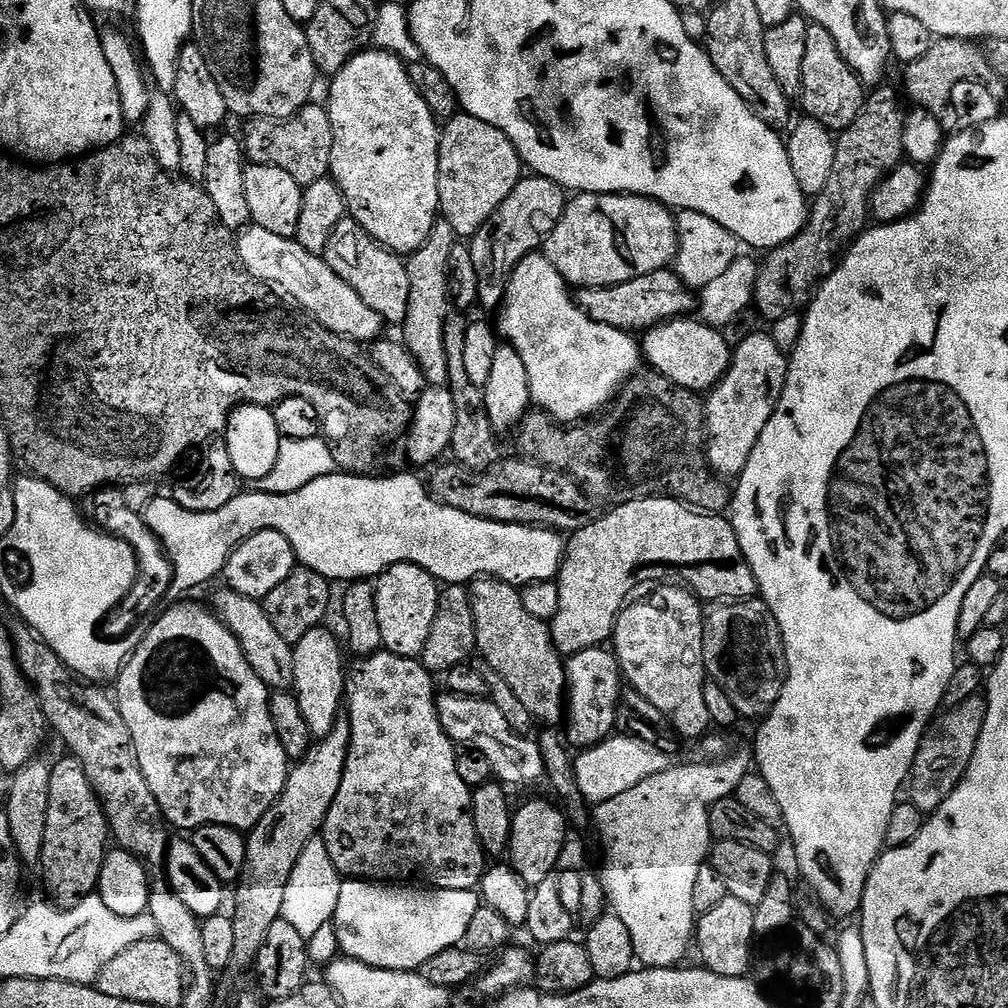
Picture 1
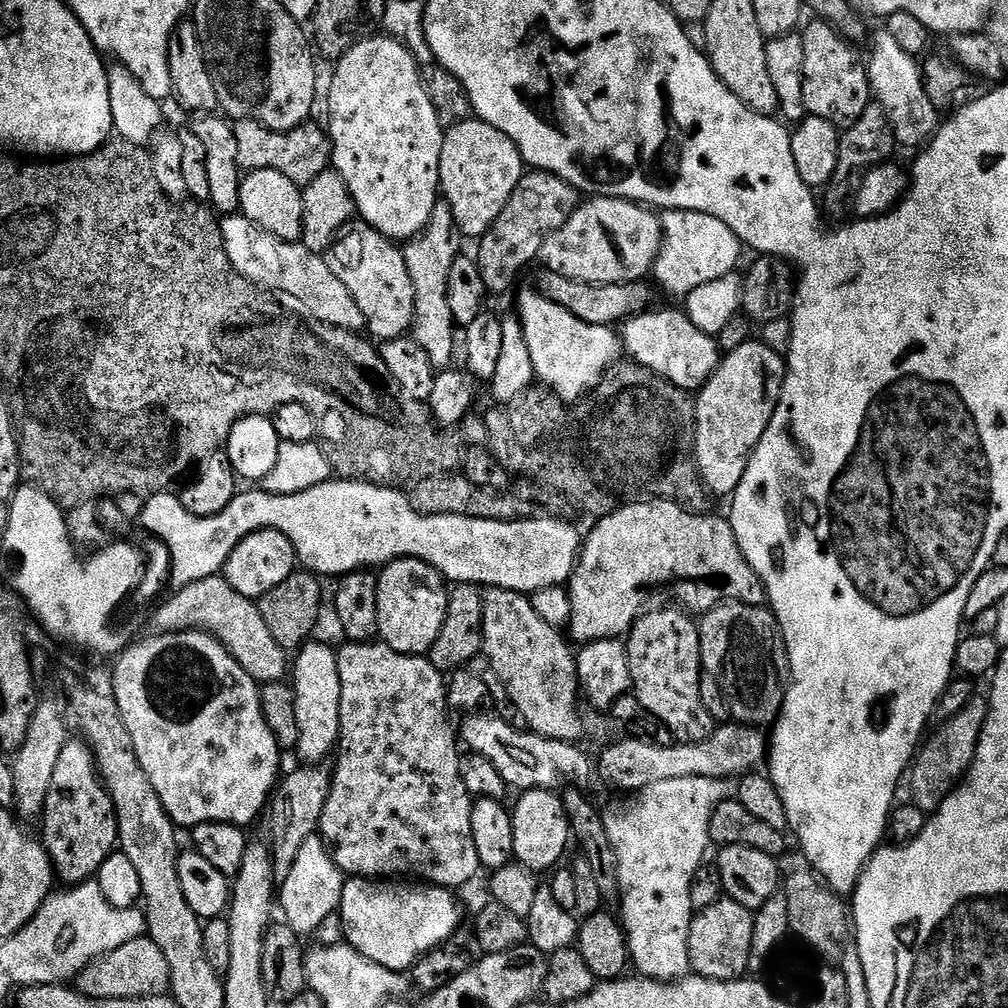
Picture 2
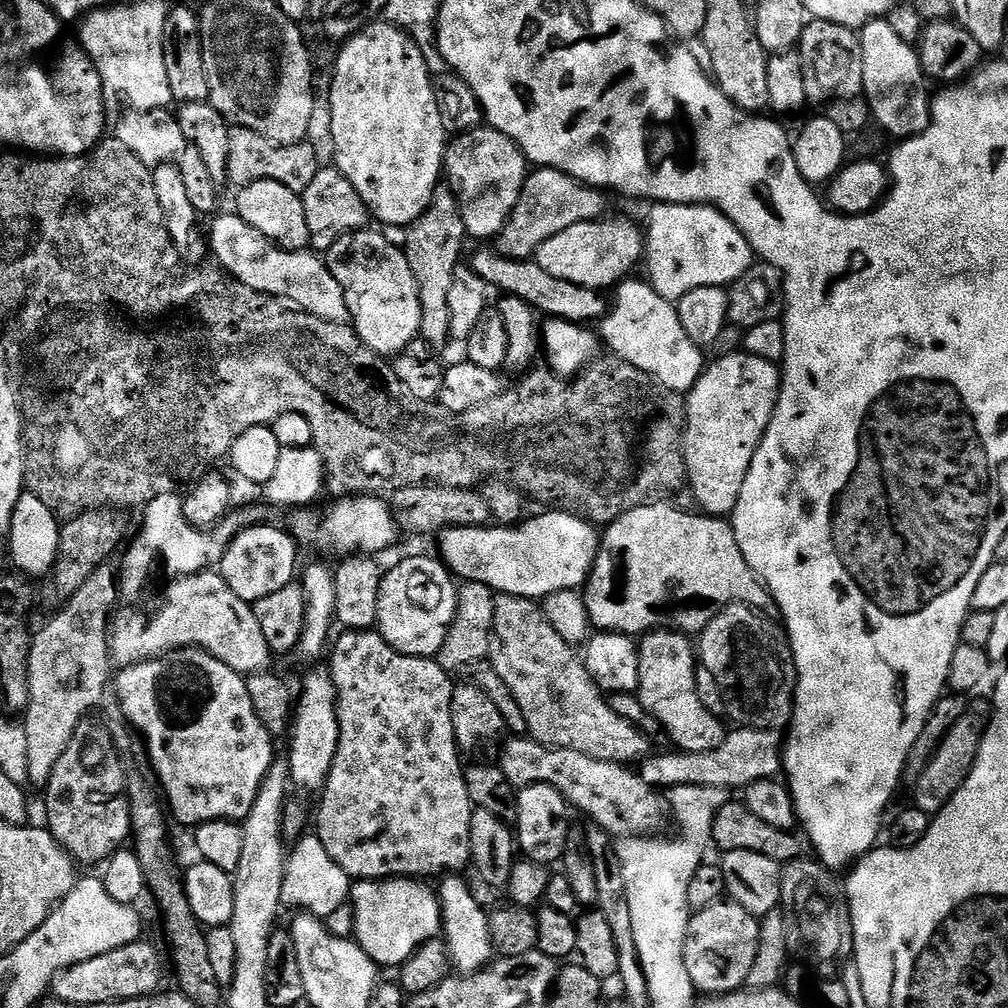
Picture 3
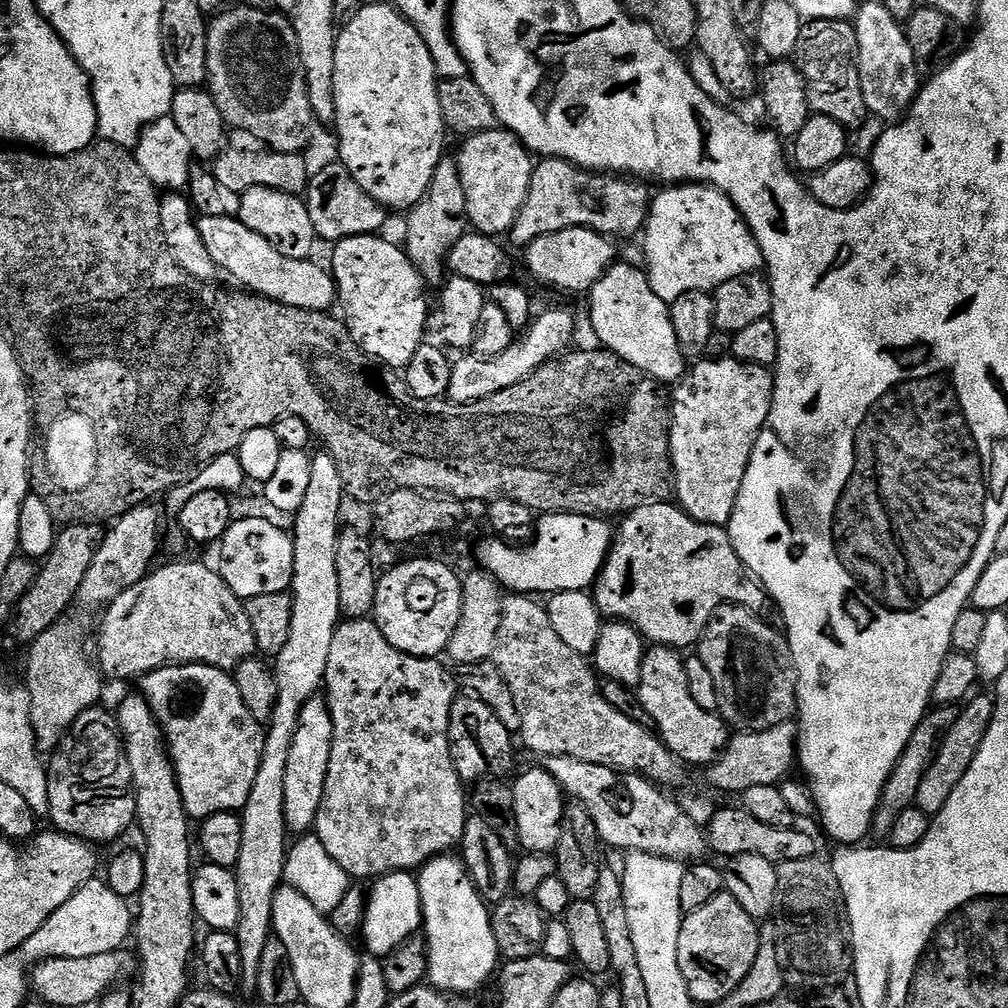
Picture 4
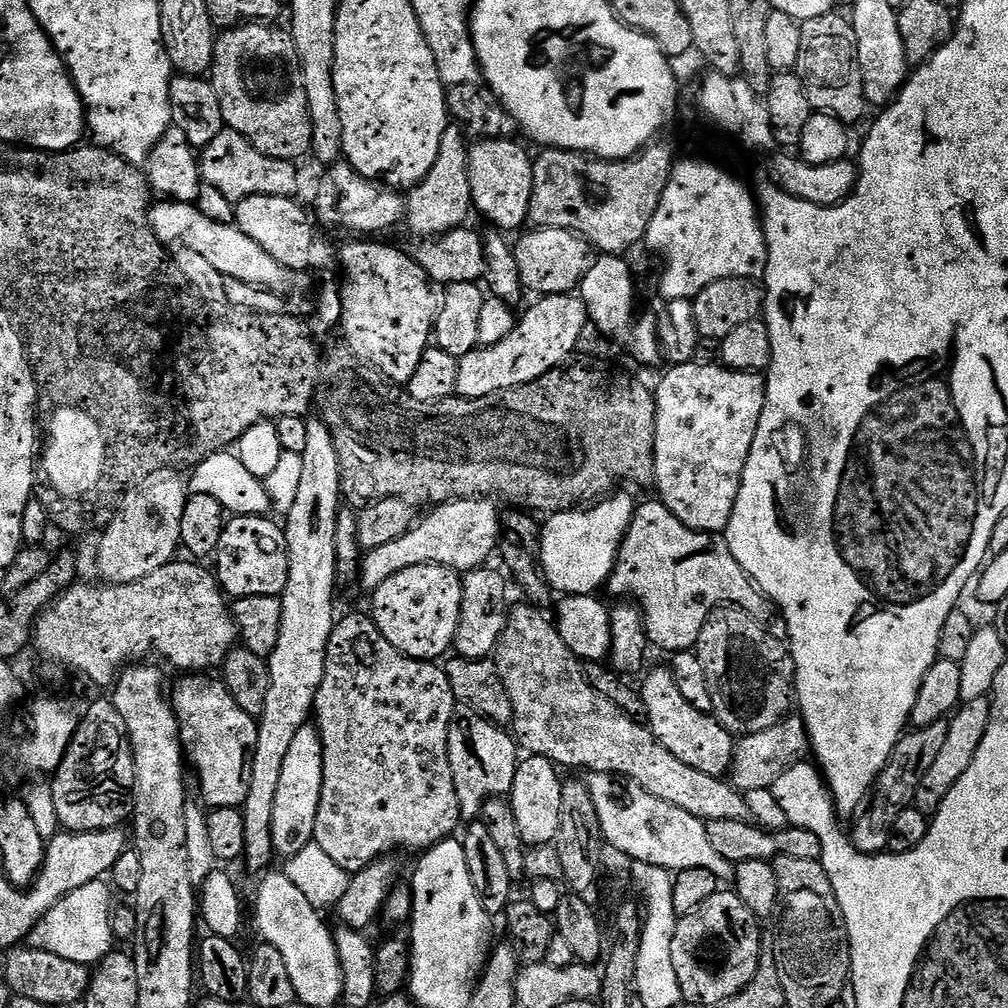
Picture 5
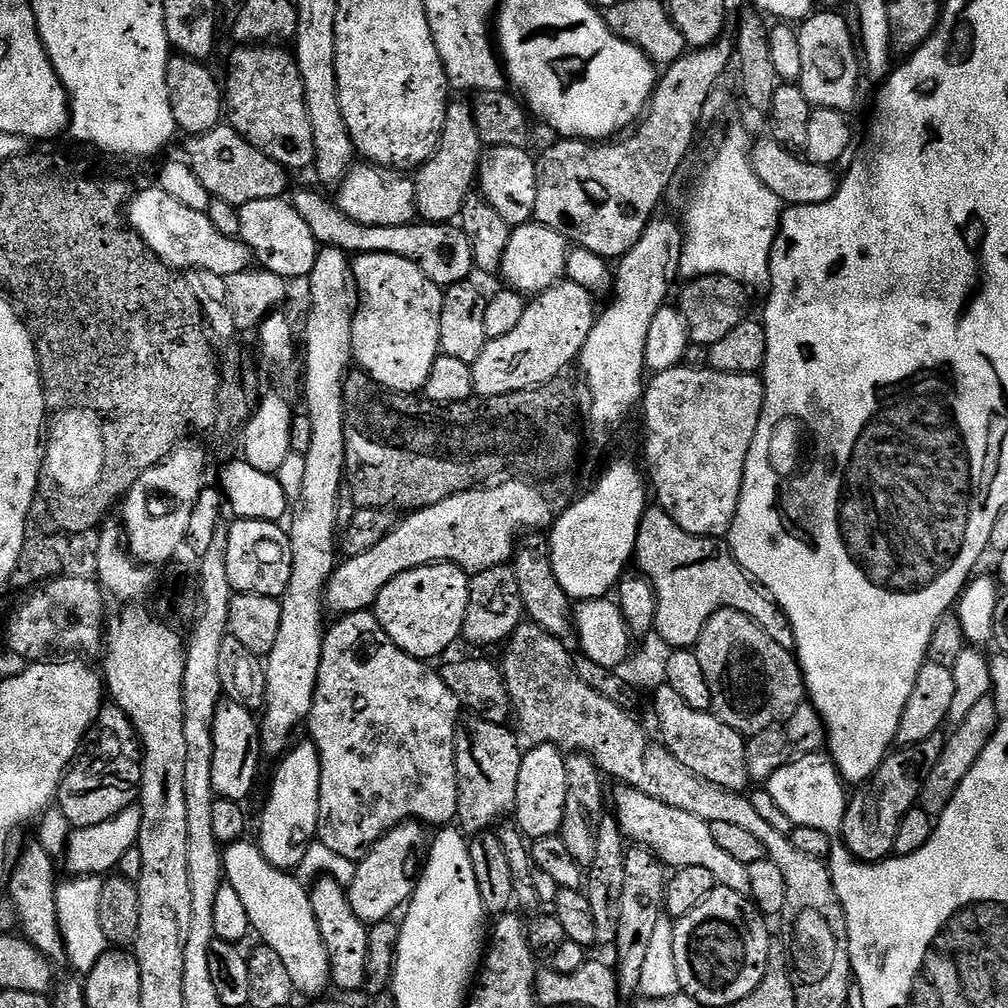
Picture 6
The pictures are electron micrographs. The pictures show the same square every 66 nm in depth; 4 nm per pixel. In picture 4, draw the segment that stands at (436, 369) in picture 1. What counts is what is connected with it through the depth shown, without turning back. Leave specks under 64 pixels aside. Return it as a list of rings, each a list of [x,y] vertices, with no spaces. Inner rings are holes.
[[[445,158],[438,162],[426,194],[422,194],[413,208],[407,209],[406,216],[408,229],[404,232],[404,240],[402,239],[404,251],[413,266],[419,270],[425,285],[443,285],[450,250],[454,250],[454,242],[458,242],[458,238],[462,238],[470,228],[466,214],[466,194],[462,191],[462,178],[458,178],[455,159]]]

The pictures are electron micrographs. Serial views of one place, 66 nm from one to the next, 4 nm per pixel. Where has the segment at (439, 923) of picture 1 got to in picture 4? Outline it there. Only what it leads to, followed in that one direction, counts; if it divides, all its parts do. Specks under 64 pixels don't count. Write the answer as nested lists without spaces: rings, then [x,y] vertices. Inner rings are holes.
[[[389,872],[387,876],[379,877],[372,886],[372,892],[370,888],[367,893],[368,905],[364,915],[362,941],[364,940],[368,947],[365,949],[371,955],[385,958],[421,931],[424,911],[420,897],[420,881],[412,872]]]

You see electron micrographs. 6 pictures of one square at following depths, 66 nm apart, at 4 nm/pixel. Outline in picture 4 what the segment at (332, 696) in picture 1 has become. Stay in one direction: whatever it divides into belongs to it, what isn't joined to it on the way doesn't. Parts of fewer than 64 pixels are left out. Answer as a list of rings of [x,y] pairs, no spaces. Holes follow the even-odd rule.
[[[323,695],[312,696],[302,706],[302,718],[298,718],[298,730],[294,733],[294,746],[290,746],[290,759],[286,761],[286,814],[284,821],[296,834],[304,834],[316,823],[318,806],[322,806],[322,794],[326,786],[326,770],[330,766],[330,750],[334,738],[334,722],[330,718],[327,699]]]

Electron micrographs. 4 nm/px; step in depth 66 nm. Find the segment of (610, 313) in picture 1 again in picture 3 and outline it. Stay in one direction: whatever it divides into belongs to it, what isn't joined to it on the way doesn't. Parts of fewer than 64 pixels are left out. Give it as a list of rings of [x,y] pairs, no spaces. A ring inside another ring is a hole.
[[[480,246],[470,260],[470,267],[478,278],[482,278],[489,289],[501,288],[501,293],[509,296],[522,298],[537,313],[545,314],[547,317],[558,320],[569,320],[571,324],[587,325],[588,320],[599,322],[608,313],[610,304],[607,299],[603,300],[601,293],[595,288],[586,286],[574,286],[574,282],[562,282],[562,278],[553,278],[551,274],[546,274],[542,266],[536,264],[535,259],[511,260],[502,253],[496,251],[492,246]]]

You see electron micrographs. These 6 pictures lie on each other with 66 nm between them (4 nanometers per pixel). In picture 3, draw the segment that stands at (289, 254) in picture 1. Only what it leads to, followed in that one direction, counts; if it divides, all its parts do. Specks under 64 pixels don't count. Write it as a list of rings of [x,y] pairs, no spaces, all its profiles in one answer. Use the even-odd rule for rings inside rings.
[[[217,215],[211,221],[210,252],[213,257],[216,255],[215,263],[229,276],[241,280],[254,290],[279,296],[281,300],[312,316],[339,324],[348,320],[346,294],[342,294],[338,278],[330,274],[327,263],[315,251],[287,252],[285,248],[276,247],[261,232],[254,230],[254,226],[247,224],[241,216],[224,215]]]

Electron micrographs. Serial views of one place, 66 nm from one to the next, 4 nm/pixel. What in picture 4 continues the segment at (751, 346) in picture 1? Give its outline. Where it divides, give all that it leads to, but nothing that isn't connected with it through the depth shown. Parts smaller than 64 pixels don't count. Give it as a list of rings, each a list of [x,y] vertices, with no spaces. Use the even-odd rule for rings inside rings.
[[[704,358],[693,363],[696,365],[693,368],[691,365],[685,371],[684,376],[670,392],[672,425],[668,437],[672,455],[672,479],[675,499],[686,515],[694,518],[699,524],[726,526],[738,502],[738,494],[742,490],[742,478],[746,478],[746,470],[750,466],[750,454],[754,454],[758,434],[762,434],[766,426],[766,418],[770,414],[774,376],[767,368],[747,364],[735,358],[708,359]]]

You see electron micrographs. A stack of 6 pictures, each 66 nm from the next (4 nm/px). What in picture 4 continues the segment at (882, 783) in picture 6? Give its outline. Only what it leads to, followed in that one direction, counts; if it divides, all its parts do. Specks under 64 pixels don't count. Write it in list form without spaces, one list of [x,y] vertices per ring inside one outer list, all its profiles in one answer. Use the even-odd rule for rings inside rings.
[[[952,706],[933,707],[918,722],[918,730],[910,734],[910,742],[906,742],[906,750],[902,750],[902,758],[894,766],[890,778],[880,795],[880,801],[872,814],[872,832],[886,838],[890,834],[890,826],[898,819],[902,810],[913,807],[918,794],[918,786],[922,786],[922,778],[926,778],[926,770],[934,766],[934,758],[938,758],[938,750],[942,750],[942,742],[946,742],[946,734],[950,734],[950,726],[954,726],[957,709]]]

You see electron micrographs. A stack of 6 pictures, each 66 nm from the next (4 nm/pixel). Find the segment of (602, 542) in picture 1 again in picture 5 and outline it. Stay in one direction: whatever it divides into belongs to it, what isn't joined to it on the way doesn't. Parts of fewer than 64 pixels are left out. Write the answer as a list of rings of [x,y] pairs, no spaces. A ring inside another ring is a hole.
[[[656,498],[635,505],[606,588],[620,596],[616,598],[638,602],[649,641],[655,647],[657,644],[665,648],[668,654],[695,649],[710,613],[728,605],[753,616],[774,638],[788,639],[786,618],[753,582],[748,571],[738,566],[738,558],[730,554],[727,539],[715,532],[695,532],[678,522]]]

